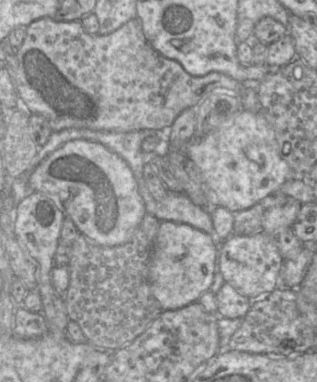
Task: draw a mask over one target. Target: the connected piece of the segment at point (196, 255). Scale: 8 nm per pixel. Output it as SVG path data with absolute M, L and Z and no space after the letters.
M161 221L153 243L149 260L149 284L153 296L163 310L175 310L197 302L200 296L210 291L216 268L217 247L215 237L185 223Z

